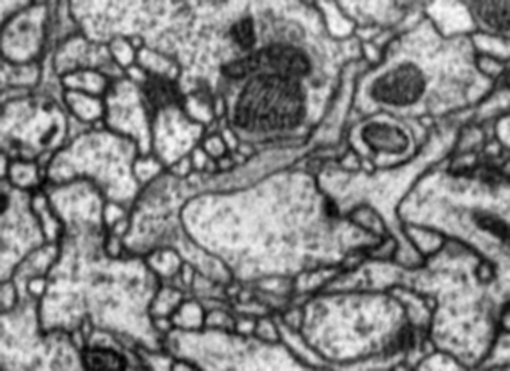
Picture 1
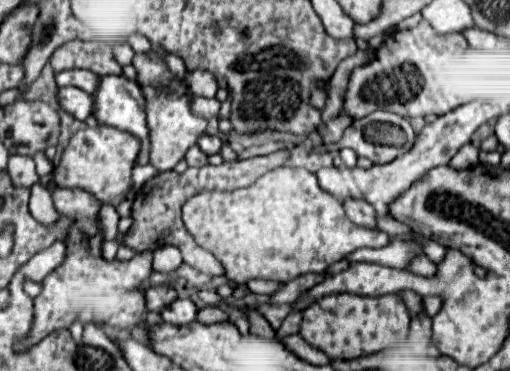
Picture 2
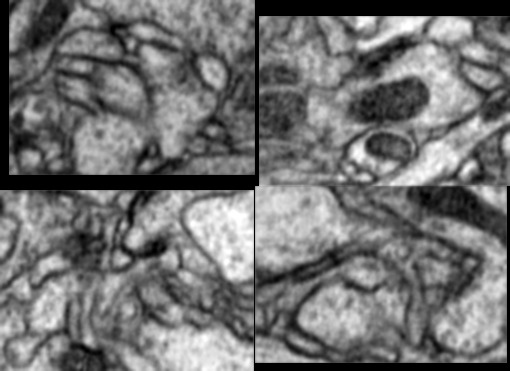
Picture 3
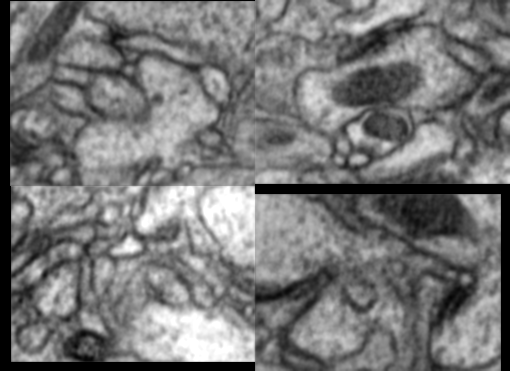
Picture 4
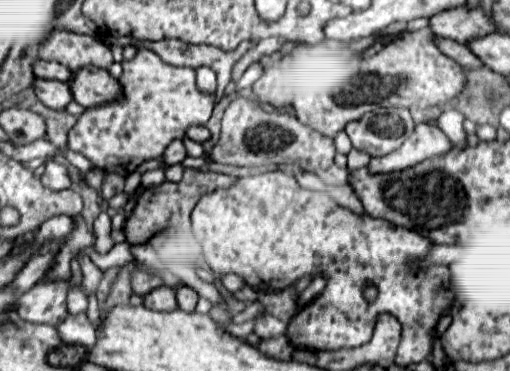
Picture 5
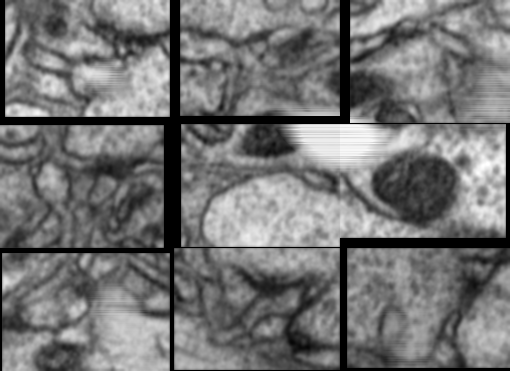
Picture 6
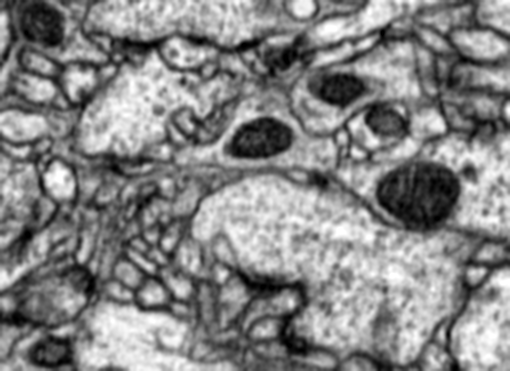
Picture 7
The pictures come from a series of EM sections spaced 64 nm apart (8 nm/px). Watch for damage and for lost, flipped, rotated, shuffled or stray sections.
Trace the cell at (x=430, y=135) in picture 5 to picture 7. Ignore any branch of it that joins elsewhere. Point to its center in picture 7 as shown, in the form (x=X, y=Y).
(x=406, y=148)

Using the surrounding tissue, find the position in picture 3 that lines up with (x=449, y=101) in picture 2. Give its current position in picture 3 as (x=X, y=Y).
(x=452, y=117)

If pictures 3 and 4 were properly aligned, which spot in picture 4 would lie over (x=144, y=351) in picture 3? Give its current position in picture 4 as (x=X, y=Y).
(x=156, y=338)

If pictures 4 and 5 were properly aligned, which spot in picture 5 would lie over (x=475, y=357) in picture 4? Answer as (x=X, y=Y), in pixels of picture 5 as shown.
(x=484, y=349)

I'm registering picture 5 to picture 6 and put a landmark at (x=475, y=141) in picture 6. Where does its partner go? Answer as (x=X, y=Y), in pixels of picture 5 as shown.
(x=480, y=151)

